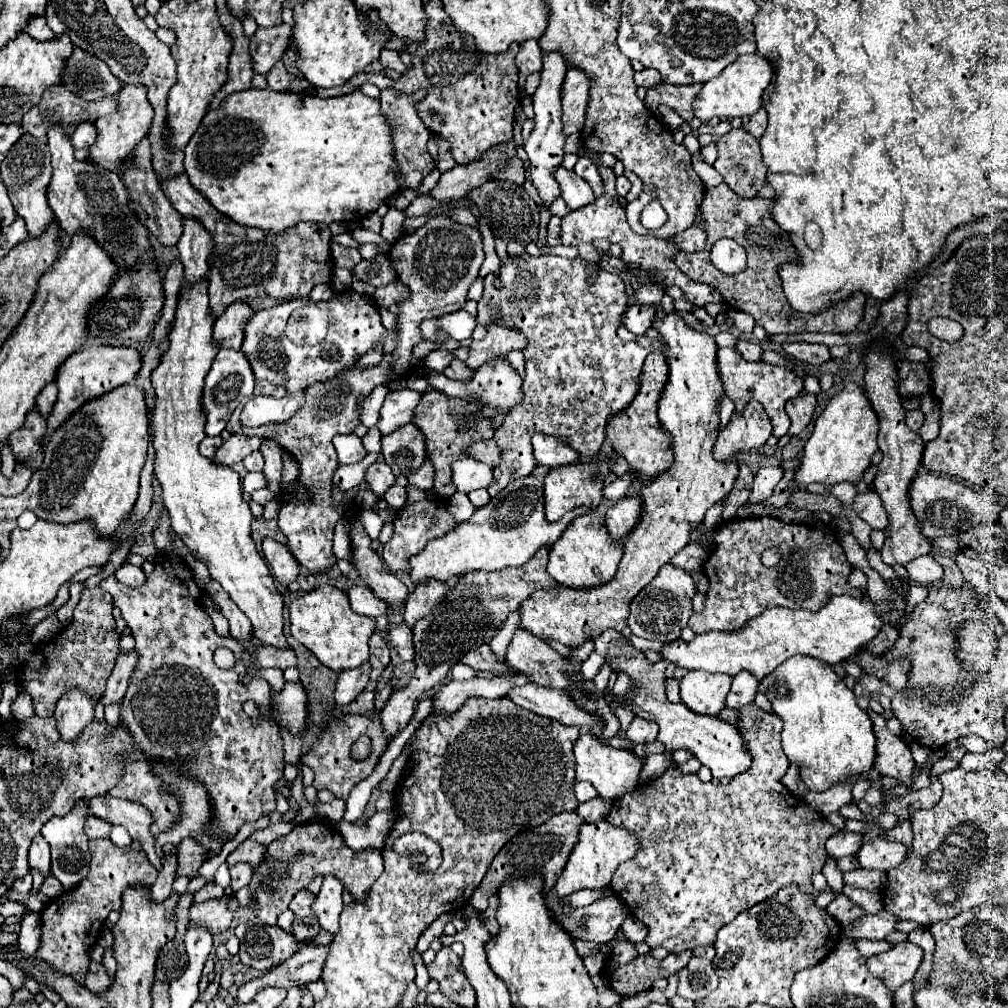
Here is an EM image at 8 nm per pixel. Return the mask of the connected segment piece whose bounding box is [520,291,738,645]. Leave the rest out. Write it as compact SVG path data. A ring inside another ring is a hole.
M664 291L664 297L660 301L660 309L664 311L662 317L654 319L652 327L662 335L662 341L668 349L668 381L662 389L660 401L658 401L658 419L662 425L664 433L670 433L672 437L672 453L674 461L672 465L660 473L656 479L650 479L642 489L640 489L640 501L642 501L642 515L632 533L624 539L624 555L620 559L616 577L610 579L604 585L590 587L590 589L568 589L564 585L558 585L550 591L534 591L520 607L520 627L528 629L536 637L552 637L560 643L566 645L578 645L584 643L586 639L598 637L602 631L616 627L624 637L630 637L632 631L626 623L628 619L628 605L632 597L644 589L658 573L658 569L668 563L680 549L684 549L690 541L690 529L696 527L702 519L704 513L720 499L724 499L734 483L734 477L738 477L738 463L734 459L726 461L716 461L712 455L712 448L717 438L717 429L719 425L718 415L716 415L718 401L724 396L722 379L718 374L716 367L716 343L714 337L696 331L690 327L674 309L674 299Z

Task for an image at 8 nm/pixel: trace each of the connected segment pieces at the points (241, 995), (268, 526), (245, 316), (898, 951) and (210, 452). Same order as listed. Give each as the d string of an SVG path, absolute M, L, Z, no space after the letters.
M308 945L298 949L290 959L286 959L282 965L266 971L264 975L246 981L240 985L236 1005L252 1003L256 993L264 987L280 987L288 989L292 985L310 983L322 979L322 969L326 963L326 957L330 953L328 945Z
M270 519L270 521L254 521L254 525L252 525L252 539L254 539L254 543L260 547L262 541L268 539L268 537L272 537L274 541L278 541L282 545L288 545L286 535L280 531L276 519Z
M234 301L226 307L222 317L218 317L214 323L214 337L218 337L222 347L238 349L242 345L244 327L248 325L254 313L254 307L246 301Z
M910 941L892 943L888 951L868 957L870 973L882 979L882 983L894 993L898 991L898 987L914 979L920 963L922 963L922 949Z
M206 437L202 443L200 443L200 453L204 455L204 457L214 457L216 455L216 451L218 451L218 447L222 445L222 437Z

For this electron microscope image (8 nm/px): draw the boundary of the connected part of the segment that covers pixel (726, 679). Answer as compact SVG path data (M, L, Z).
M688 671L680 679L680 697L688 709L700 715L718 715L726 707L732 677L706 671Z

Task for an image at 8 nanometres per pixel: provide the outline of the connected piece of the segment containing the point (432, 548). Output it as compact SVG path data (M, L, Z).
M520 477L518 481L510 483L498 497L484 507L476 509L470 521L458 523L454 531L444 537L438 537L426 545L426 549L410 559L410 577L414 583L424 579L440 579L448 581L460 573L486 569L486 571L500 571L506 567L524 565L540 547L548 547L558 541L564 529L570 525L574 517L592 513L590 507L576 507L566 513L560 521L548 523L544 515L544 489L538 479Z

